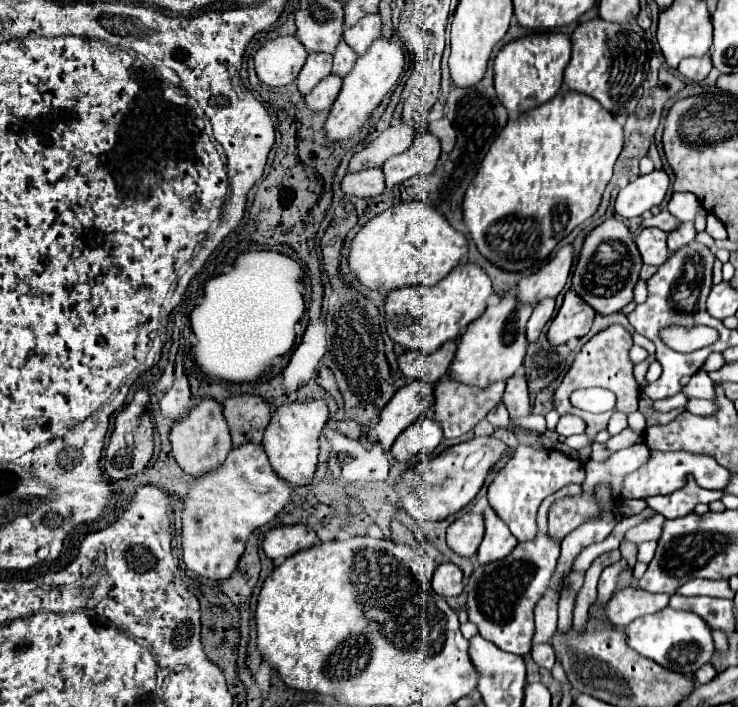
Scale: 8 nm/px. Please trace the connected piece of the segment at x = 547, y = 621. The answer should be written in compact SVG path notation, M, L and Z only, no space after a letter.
M549 590L535 606L533 646L551 642L557 630L557 600L559 600L559 590Z

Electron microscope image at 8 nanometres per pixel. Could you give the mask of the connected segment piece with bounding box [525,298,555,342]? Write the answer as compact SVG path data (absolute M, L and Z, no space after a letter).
M551 298L543 300L543 302L539 302L535 306L535 310L533 310L533 314L531 314L529 322L527 322L527 330L525 330L527 342L535 342L539 338L543 326L549 322L549 318L553 314L553 308L555 308L555 300L551 300Z

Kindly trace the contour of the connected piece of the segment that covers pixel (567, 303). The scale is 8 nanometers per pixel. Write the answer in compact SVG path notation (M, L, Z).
M573 290L565 294L563 306L547 330L547 340L553 346L565 344L571 338L581 338L591 330L595 310L587 306Z

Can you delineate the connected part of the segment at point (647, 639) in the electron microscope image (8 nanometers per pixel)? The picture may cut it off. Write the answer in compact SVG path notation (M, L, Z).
M669 606L651 616L633 620L629 626L623 628L623 632L627 636L627 644L631 644L631 648L637 654L641 654L643 658L651 658L659 666L679 672L687 678L693 678L693 674L711 660L713 650L715 650L711 628L697 614L673 610Z

